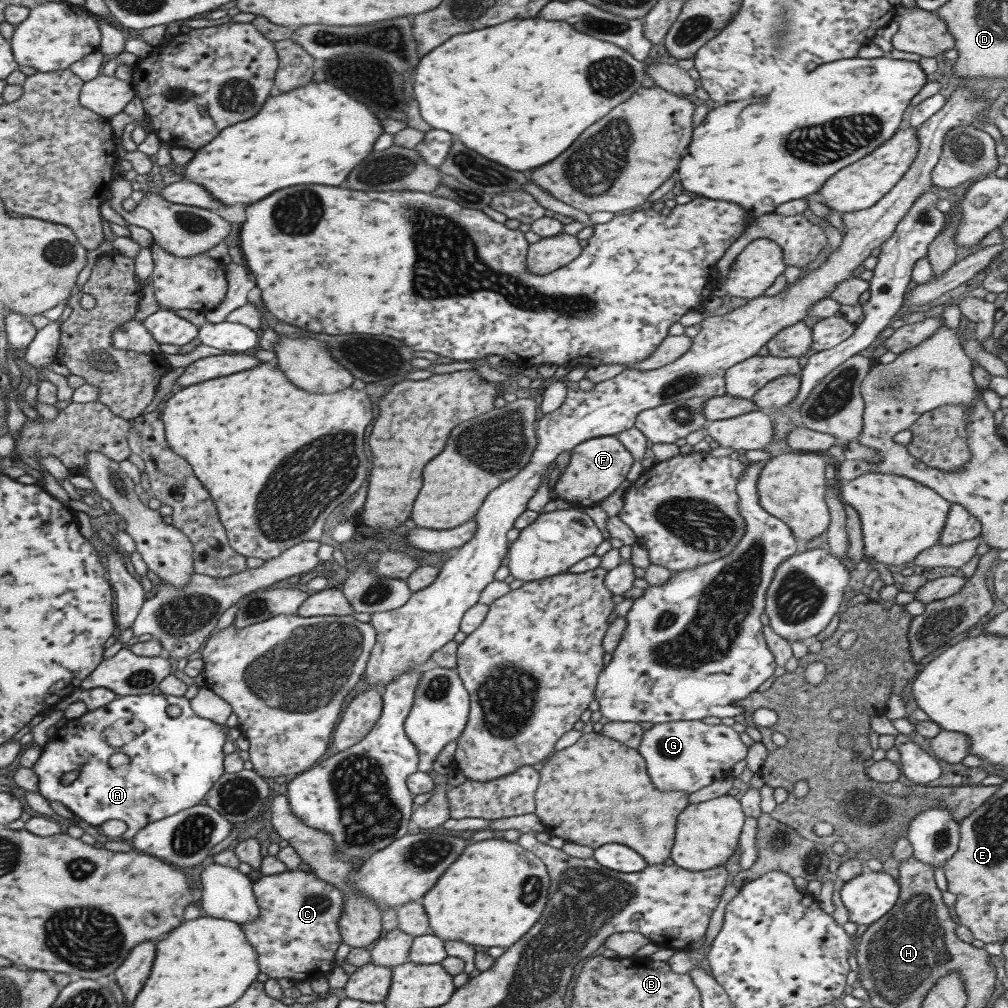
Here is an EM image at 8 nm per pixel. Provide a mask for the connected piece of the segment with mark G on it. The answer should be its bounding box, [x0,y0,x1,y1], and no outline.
[636,720,746,794]

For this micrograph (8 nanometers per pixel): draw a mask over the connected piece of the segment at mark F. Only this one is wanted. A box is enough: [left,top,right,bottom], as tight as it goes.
[553,436,631,508]

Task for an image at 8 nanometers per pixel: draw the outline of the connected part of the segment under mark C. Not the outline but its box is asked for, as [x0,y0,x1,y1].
[240,869,344,982]

